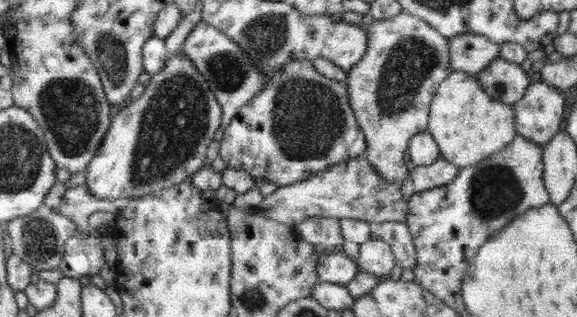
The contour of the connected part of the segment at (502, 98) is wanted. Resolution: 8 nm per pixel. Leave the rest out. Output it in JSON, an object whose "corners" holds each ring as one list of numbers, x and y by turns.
{"corners":[[499,57,490,60,474,77,489,98,508,105,517,102,529,84,519,65]]}

